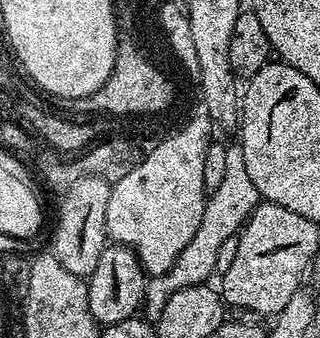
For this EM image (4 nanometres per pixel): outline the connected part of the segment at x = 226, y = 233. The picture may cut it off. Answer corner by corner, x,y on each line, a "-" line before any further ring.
227,145
225,155
224,177
217,188
210,190
204,200
201,223
197,232
185,245
181,255
174,261
169,271
159,276
150,276
146,283
145,295
141,306
142,316
149,322
155,322
161,317
161,310
171,295
185,287
201,285
208,282
219,259
219,251
227,240
230,242
240,231
247,217
259,204
261,198
246,170
244,153
241,145

